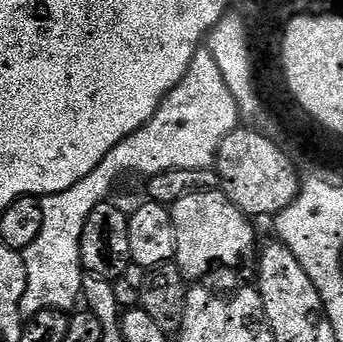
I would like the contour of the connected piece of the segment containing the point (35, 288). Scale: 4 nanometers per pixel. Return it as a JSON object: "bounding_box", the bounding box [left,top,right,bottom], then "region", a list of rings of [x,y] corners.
{"bounding_box":[21,48,239,320],"region":[[[202,48],[191,60],[183,80],[165,97],[155,116],[151,116],[143,128],[115,144],[115,148],[103,156],[99,168],[83,176],[79,184],[71,184],[67,192],[46,194],[41,198],[43,228],[37,239],[23,251],[27,288],[21,301],[22,319],[27,320],[44,310],[69,312],[82,301],[83,224],[87,224],[87,216],[91,216],[99,204],[110,201],[112,194],[109,193],[128,174],[142,174],[142,179],[148,180],[159,172],[183,168],[210,169],[217,161],[223,140],[227,140],[229,133],[238,126],[239,107],[235,96],[231,94],[231,88],[227,88],[227,80],[223,80],[223,72],[219,72],[212,50]]]}

